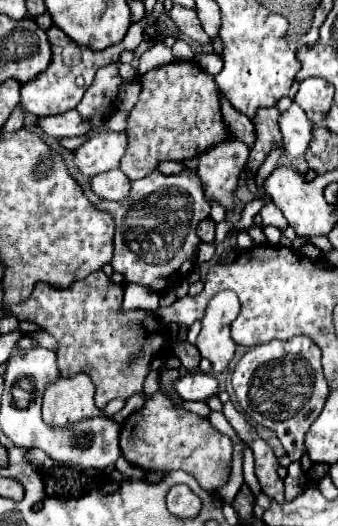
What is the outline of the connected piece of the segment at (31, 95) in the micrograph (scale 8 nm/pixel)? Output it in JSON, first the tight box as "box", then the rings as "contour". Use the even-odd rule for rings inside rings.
{"box":[20,25,122,117],"contour":[[[54,25],[48,29],[48,39],[52,41],[52,65],[44,73],[40,73],[40,77],[28,81],[28,85],[22,85],[20,103],[28,113],[34,113],[38,117],[60,115],[64,111],[74,109],[82,101],[86,89],[92,85],[96,71],[118,61],[122,53],[120,45],[102,51],[92,51],[88,47],[82,47],[76,41],[68,39],[64,33],[60,33],[60,29],[56,29]]]}

